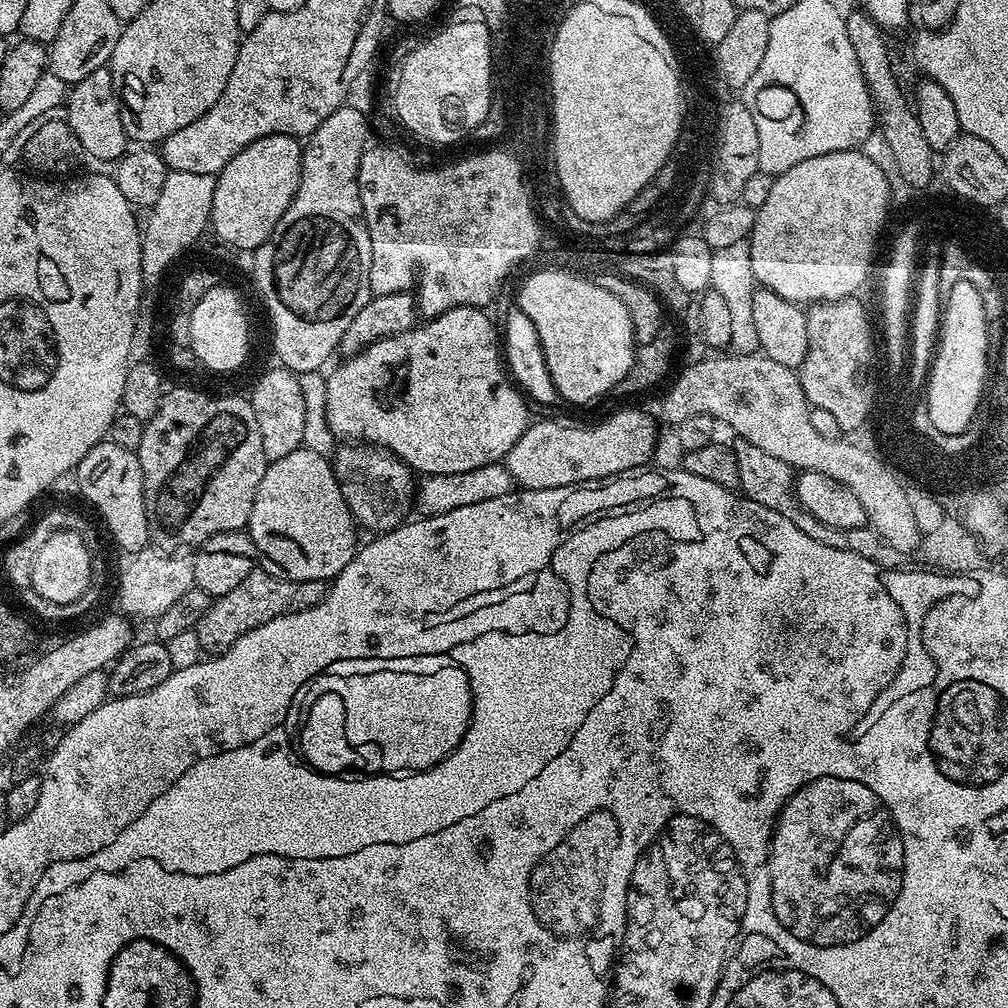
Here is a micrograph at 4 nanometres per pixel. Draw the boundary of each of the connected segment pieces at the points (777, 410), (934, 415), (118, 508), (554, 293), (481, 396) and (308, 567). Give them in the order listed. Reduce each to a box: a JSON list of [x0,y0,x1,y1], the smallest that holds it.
[[664,354,814,470],[926,284,990,434],[74,442,149,554],[518,272,638,404],[324,306,530,476],[246,446,358,582]]

